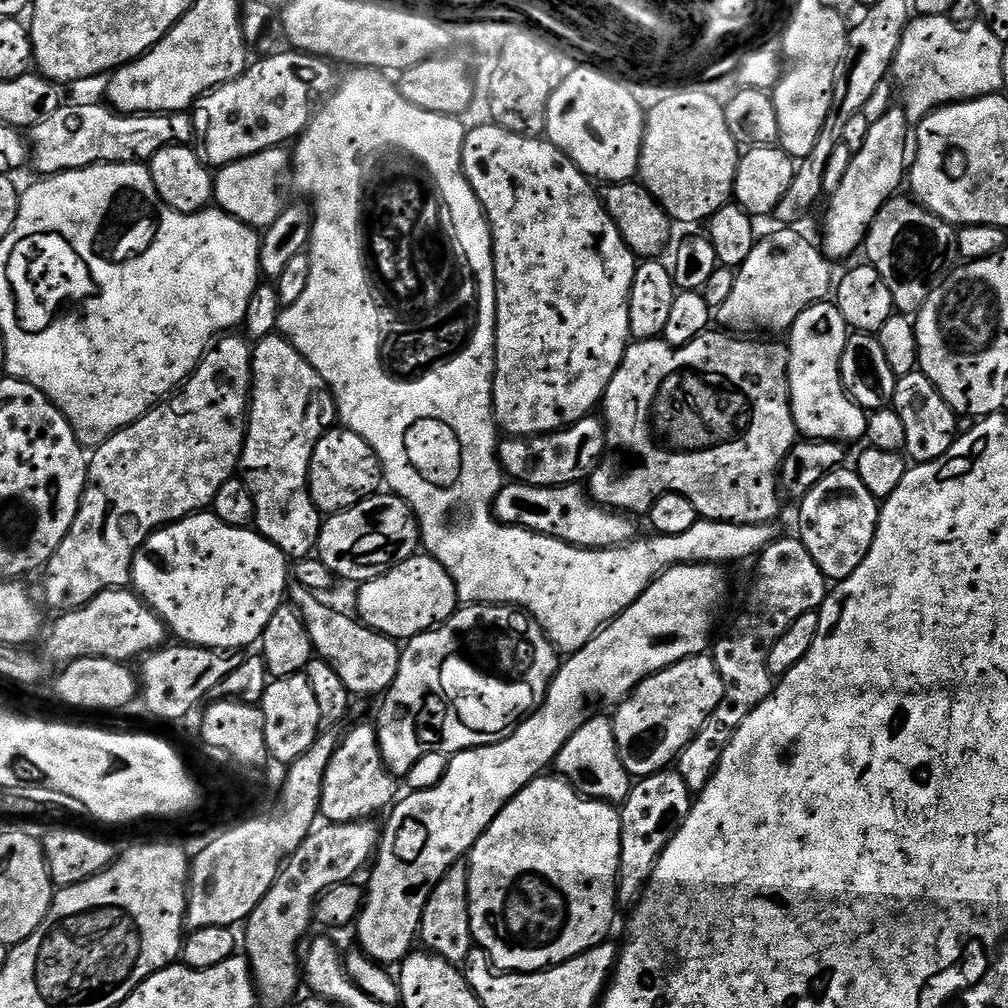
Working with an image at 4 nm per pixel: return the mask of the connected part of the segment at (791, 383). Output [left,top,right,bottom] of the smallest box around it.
[787,302,869,442]

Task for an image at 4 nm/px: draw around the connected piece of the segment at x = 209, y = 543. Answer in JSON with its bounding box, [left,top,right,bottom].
[131,510,290,650]

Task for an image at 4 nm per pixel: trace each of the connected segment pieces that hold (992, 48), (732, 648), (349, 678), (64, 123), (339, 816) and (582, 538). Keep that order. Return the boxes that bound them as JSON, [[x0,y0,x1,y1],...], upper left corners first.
[[891,15,1005,121],[678,538,830,794],[291,582,401,697],[30,103,192,177],[320,723,397,824],[494,483,637,548]]

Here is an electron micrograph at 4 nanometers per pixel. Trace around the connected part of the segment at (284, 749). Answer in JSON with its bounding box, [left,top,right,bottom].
[258,674,322,766]

